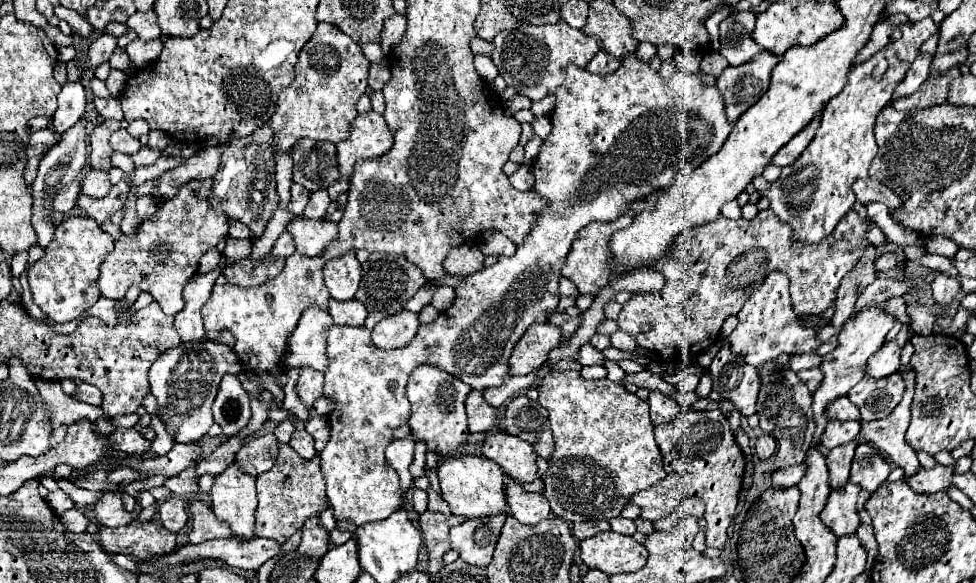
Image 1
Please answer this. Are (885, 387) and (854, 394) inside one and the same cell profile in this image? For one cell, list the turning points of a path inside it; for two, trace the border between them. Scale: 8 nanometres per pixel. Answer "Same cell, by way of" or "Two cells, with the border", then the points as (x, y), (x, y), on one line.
Same cell, by way of (855, 397)

